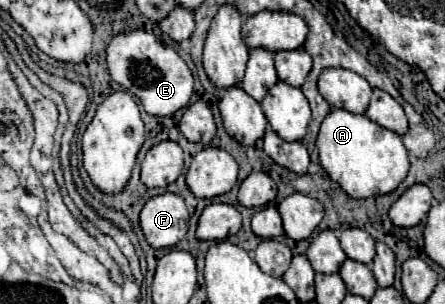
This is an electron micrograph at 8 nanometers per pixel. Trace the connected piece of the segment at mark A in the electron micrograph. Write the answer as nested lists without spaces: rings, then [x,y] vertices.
[[[333,108],[321,122],[317,136],[319,162],[333,182],[337,182],[351,198],[369,198],[393,192],[409,172],[409,154],[397,132],[391,132],[365,114],[353,114]]]

